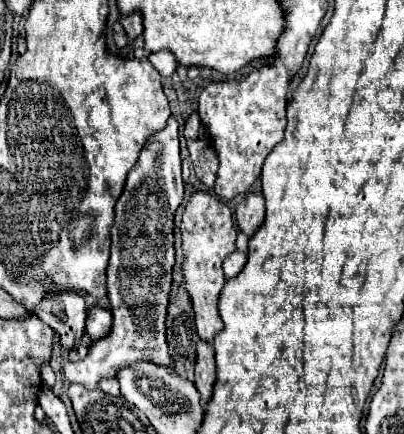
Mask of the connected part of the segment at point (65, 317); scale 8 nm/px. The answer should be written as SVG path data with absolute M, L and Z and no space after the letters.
M51 289L37 305L37 315L59 335L65 349L71 349L83 337L87 305L85 299L73 291Z

